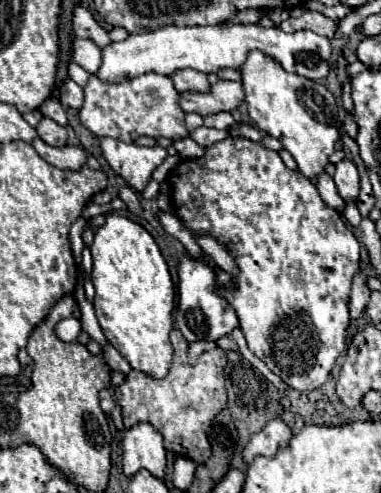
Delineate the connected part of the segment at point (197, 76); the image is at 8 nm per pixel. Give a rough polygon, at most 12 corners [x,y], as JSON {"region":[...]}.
{"region":[[193,69],[173,73],[173,83],[179,93],[211,91],[205,73]]}

